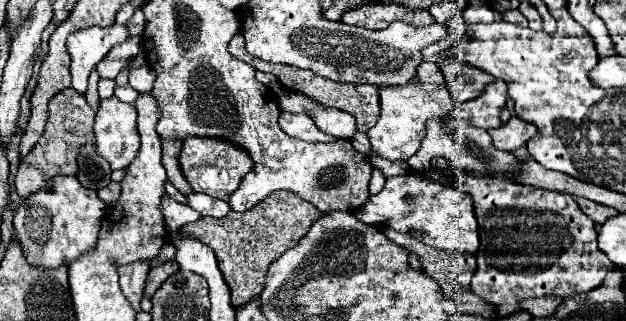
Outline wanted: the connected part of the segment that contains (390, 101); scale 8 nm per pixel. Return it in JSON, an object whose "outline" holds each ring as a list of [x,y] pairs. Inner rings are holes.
{"outline":[[[423,61],[419,65],[419,81],[421,83],[407,83],[401,87],[381,87],[379,99],[381,99],[381,117],[375,127],[367,131],[367,137],[371,141],[371,147],[375,153],[389,161],[407,161],[411,155],[417,153],[417,147],[421,147],[421,141],[425,139],[425,129],[429,119],[445,117],[454,107],[453,97],[445,87],[443,73],[437,63]]]}

